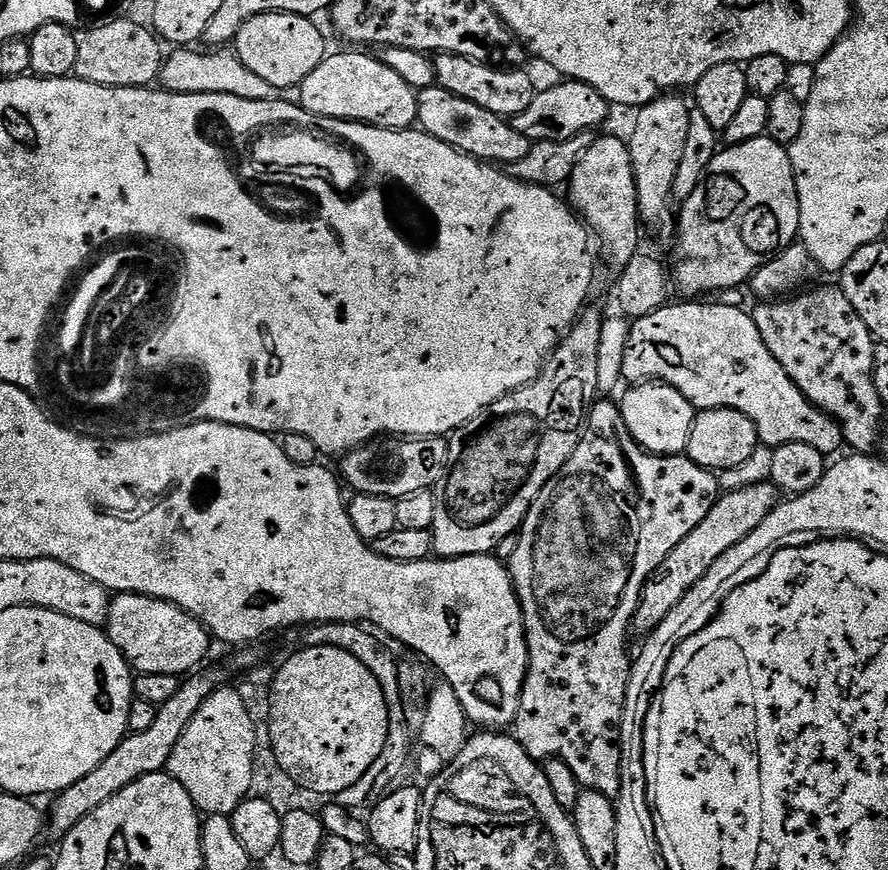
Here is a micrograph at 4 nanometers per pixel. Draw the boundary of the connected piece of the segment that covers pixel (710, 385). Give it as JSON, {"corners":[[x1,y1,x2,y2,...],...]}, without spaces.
{"corners":[[669,302,664,307,646,314,632,324,630,338,626,342,626,356,622,358,622,374,628,382,643,380,660,380,664,384,674,386,692,403,693,408,729,408,738,410,754,422,758,430,761,445,775,446,790,442,806,442,806,446,814,446,825,458,831,452,842,448,840,427,832,417,815,408,811,402,794,386,794,382,778,366,778,358,766,350,762,342,762,334,758,334,758,326,752,321,747,311,735,308,732,304,698,304,702,302]]}

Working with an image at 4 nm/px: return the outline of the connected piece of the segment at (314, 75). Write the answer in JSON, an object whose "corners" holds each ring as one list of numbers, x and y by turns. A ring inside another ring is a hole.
{"corners":[[348,50,352,52,340,52,337,56,332,56,332,54,325,55,324,61,320,63,317,68,310,73,305,80,300,83,298,86,300,93,302,94,302,102,300,107,304,108,310,113,313,118,319,118,325,116,326,118,334,118,335,120,357,120,360,124,372,124,376,128,399,128,401,130,408,130,417,123,416,118,416,94,417,89,411,88,406,81,402,78,398,78,398,74,394,74,394,70,390,70,390,66,386,66,383,62,383,59,374,57,375,55,369,54,364,50]]}

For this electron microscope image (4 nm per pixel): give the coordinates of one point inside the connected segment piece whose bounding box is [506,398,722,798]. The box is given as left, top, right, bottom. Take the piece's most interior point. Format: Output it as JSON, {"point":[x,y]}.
{"point":[597,531]}

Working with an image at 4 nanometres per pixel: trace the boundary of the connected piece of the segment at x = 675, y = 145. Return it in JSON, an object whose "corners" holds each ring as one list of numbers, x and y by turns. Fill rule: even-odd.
{"corners":[[665,94,639,109,635,113,632,137,626,140,638,190,640,219,656,232,671,233,674,228,674,212,672,214,668,207,674,204,672,186,678,174,678,162,682,162,682,154,686,154,686,133,690,131,690,104,680,96,683,95]]}

